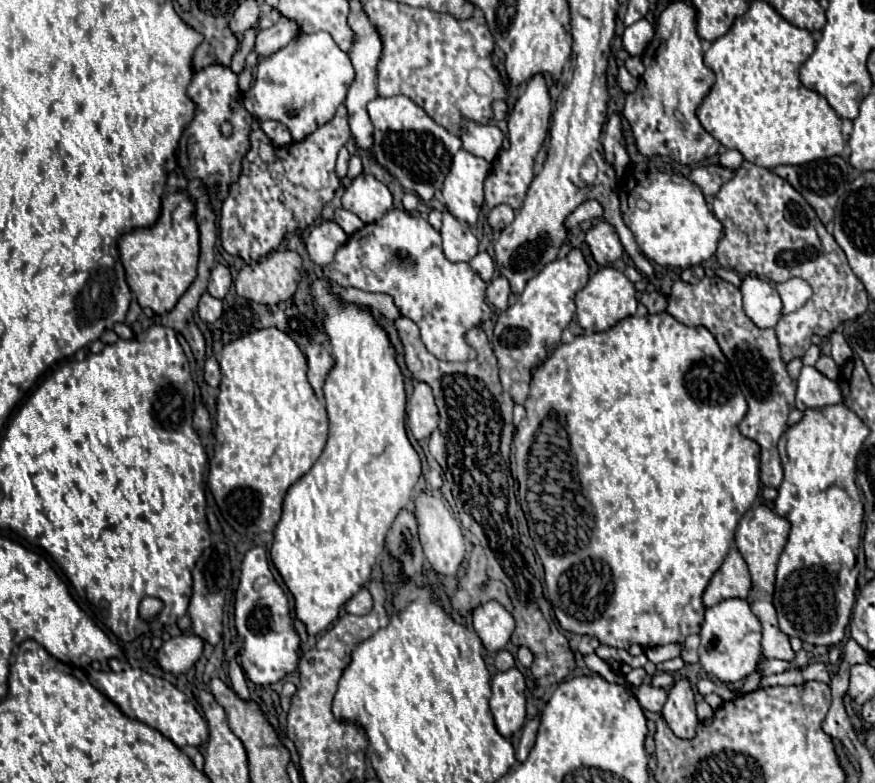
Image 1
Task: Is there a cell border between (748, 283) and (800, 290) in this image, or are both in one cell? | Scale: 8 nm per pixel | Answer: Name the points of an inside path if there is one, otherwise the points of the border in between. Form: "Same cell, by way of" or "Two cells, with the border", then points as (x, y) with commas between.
Two cells, with the border (773, 284), (774, 288), (777, 290), (782, 300), (783, 308), (781, 310), (781, 314), (783, 314), (783, 316)

